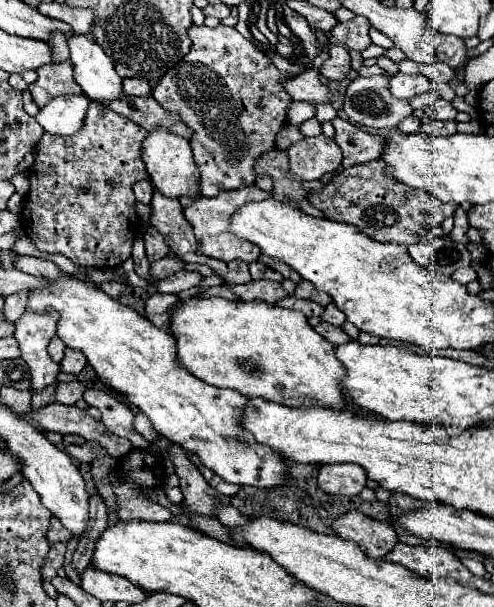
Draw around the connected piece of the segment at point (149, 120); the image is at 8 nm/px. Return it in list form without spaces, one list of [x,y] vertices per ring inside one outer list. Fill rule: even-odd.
[[[122,97],[120,101],[108,101],[108,107],[142,125],[146,131],[168,127],[174,133],[192,139],[192,129],[188,129],[188,125],[184,125],[180,117],[168,113],[154,97]]]

